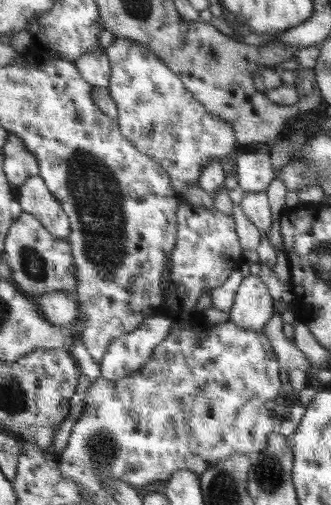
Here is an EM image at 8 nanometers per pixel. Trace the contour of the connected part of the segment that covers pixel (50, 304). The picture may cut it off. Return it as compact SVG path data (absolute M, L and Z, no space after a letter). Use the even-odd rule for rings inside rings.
M53 291L38 298L37 303L42 319L57 327L66 327L78 317L75 294Z

